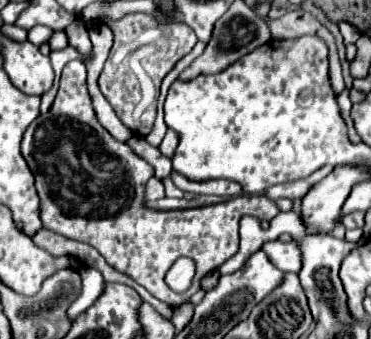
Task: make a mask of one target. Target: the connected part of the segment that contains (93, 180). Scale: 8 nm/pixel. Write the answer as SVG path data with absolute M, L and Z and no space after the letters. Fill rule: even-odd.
M81 60L69 62L63 68L59 92L51 110L31 122L21 140L23 158L39 188L43 226L61 236L91 244L109 266L145 286L155 298L171 308L181 306L199 290L199 282L207 272L217 270L237 254L241 216L251 214L259 220L271 220L279 214L279 208L261 194L241 194L227 202L193 210L145 208L143 190L145 182L151 178L151 164L101 128L99 120L95 120L86 80L85 64ZM73 120L77 120L77 138L75 126L71 126ZM77 144L81 144L81 156L77 156ZM181 256L195 262L197 278L193 278L187 292L177 294L165 284L165 274Z

